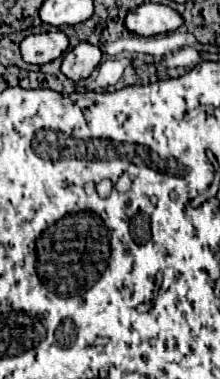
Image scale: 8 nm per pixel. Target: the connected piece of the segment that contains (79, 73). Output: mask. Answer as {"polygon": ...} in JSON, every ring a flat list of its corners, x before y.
{"polygon":[[80,42,74,50,64,54,62,60,62,74,74,82,84,80,92,74,92,70,98,66,102,58,102,52,98,46,92,46,88,42]]}

